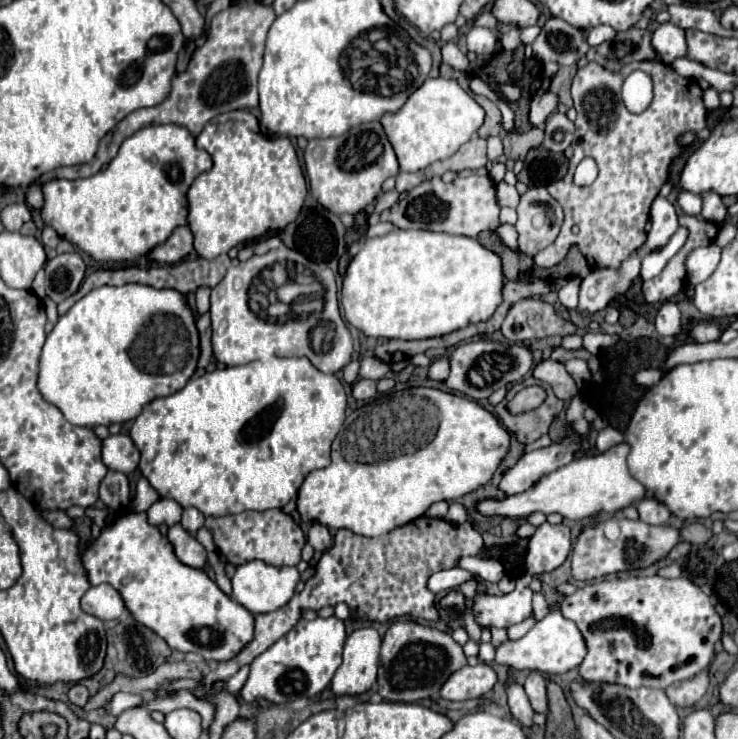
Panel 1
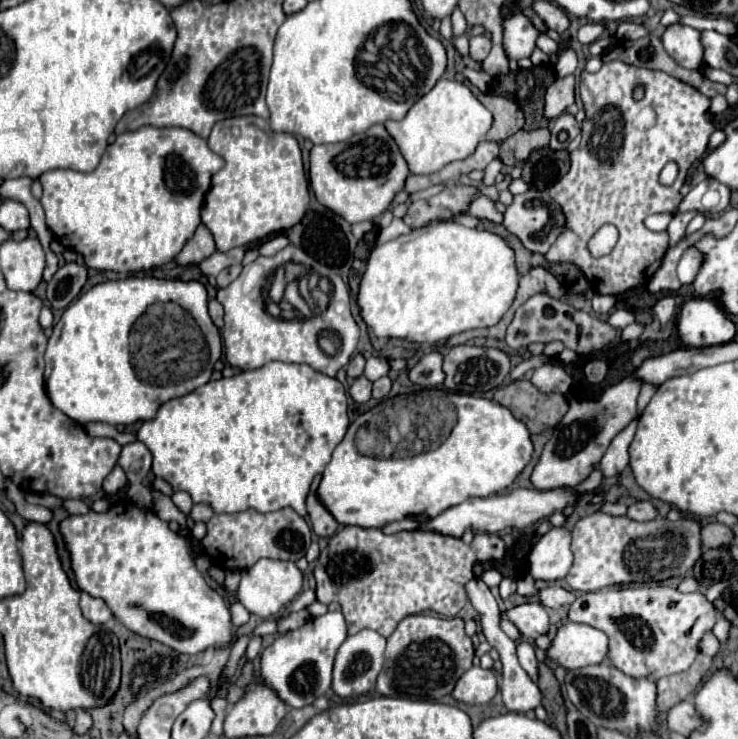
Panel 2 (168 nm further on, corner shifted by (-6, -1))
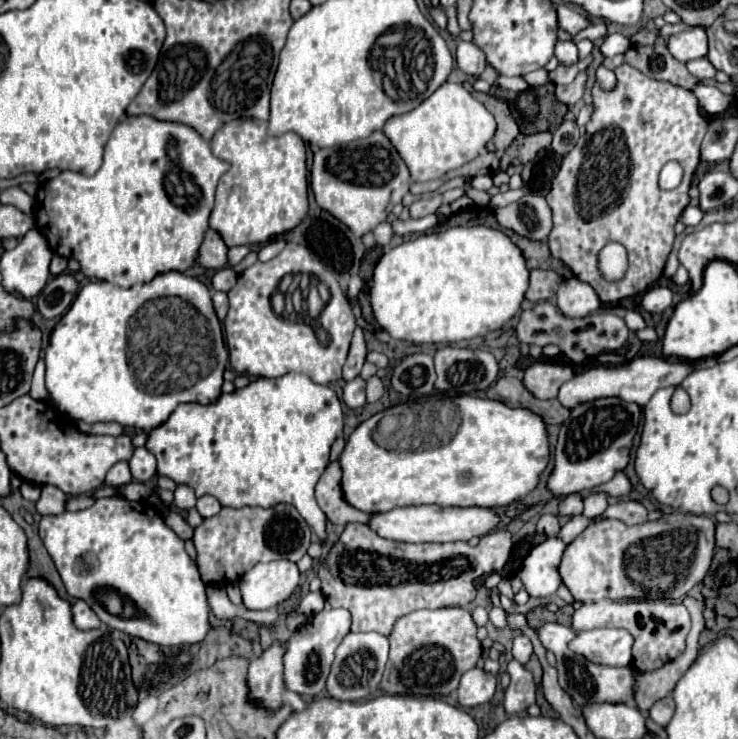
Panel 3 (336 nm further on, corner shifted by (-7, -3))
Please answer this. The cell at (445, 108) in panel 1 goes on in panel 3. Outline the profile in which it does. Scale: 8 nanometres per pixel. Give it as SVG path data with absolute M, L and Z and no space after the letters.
M460 83L440 85L416 109L404 115L396 115L384 125L384 133L408 165L412 181L438 179L446 171L470 163L492 139L494 131L496 121L492 113L480 101L476 101Z

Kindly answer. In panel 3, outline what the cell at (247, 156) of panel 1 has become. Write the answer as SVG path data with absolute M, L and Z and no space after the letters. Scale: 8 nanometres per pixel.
M234 119L212 137L212 153L230 163L216 189L210 227L220 233L226 247L266 243L274 235L294 229L308 213L308 179L304 141L294 133L270 137L266 123Z

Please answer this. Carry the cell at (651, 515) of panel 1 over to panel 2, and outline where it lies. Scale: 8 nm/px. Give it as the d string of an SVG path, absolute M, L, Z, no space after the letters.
M637 501L627 507L625 515L633 521L651 521L657 517L657 509L649 501Z

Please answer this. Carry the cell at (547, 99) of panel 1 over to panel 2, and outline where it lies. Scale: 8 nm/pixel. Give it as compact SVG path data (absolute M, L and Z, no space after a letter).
M567 75L549 85L545 93L545 117L555 119L573 103L575 103L575 77Z

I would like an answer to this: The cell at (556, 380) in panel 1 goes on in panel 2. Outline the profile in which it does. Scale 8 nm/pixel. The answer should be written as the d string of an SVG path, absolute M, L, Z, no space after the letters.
M545 363L539 369L535 369L531 383L541 393L563 393L565 395L571 387L571 375L559 363Z

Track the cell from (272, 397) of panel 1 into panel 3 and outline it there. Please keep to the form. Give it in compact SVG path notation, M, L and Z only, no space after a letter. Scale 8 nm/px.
M286 373L282 377L274 377L274 379L268 379L268 377L258 377L256 381L248 383L246 387L242 389L234 389L232 393L222 393L214 403L210 405L200 405L200 403L180 403L172 413L170 417L146 431L148 439L146 439L146 449L150 453L154 453L154 457L158 459L158 475L166 475L170 477L176 485L192 485L192 489L196 491L196 497L202 497L202 495L212 495L220 501L222 507L234 507L234 509L240 509L240 507L264 507L264 509L270 509L270 507L276 507L278 503L288 503L288 505L294 505L298 509L298 513L304 517L304 521L316 531L316 535L320 539L326 537L326 517L322 515L320 507L316 505L316 499L314 499L314 487L320 479L320 475L324 473L326 465L328 465L328 457L330 457L330 447L332 443L344 435L344 421L342 421L342 403L336 395L334 389L330 389L328 385L320 385L320 383L314 383L308 375L304 373Z

